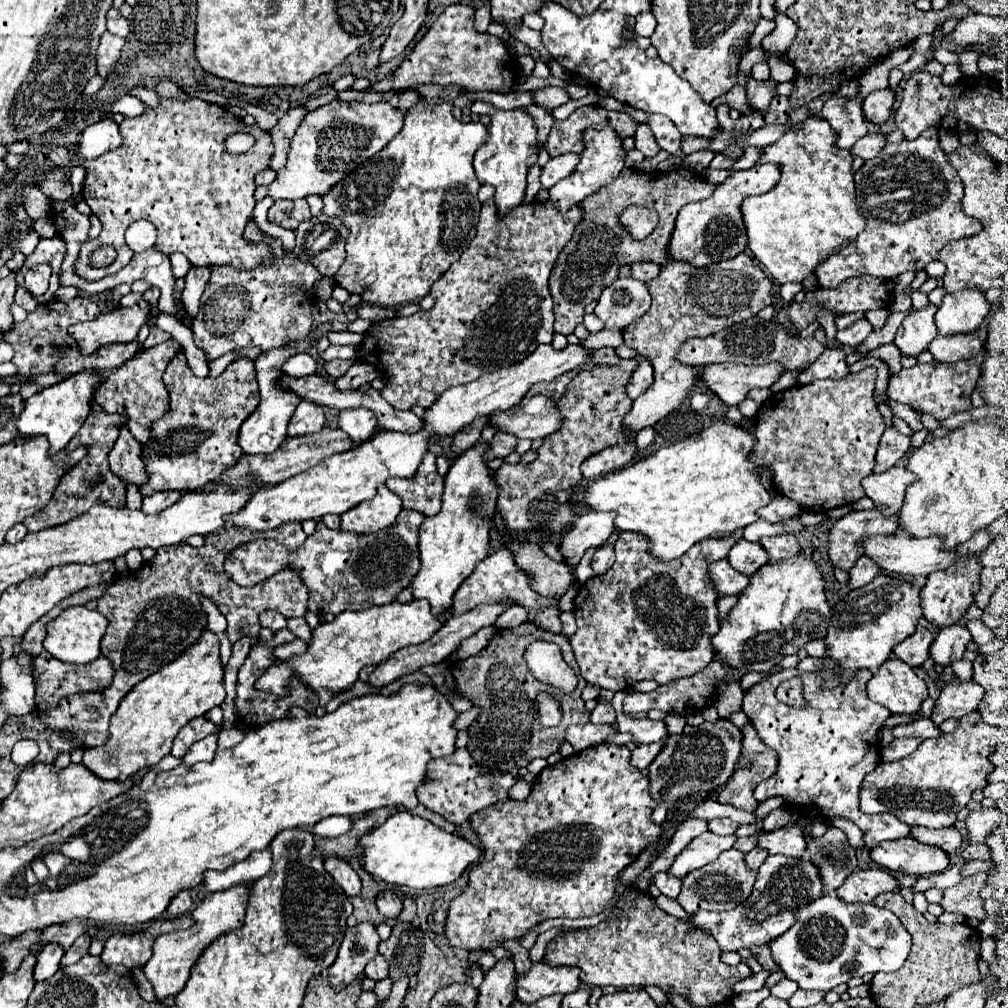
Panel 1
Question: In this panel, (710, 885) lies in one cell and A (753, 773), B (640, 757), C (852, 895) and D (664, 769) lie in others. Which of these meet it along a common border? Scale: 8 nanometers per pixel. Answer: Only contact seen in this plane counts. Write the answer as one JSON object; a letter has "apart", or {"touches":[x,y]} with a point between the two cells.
{"A":"apart","B":"apart","C":"apart","D":"apart"}

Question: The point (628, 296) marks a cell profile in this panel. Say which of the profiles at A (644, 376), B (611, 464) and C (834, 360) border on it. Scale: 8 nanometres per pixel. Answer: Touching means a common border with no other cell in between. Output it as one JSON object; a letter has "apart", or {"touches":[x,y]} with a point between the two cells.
{"A":"apart","B":{"touches":[646,311]},"C":"apart"}

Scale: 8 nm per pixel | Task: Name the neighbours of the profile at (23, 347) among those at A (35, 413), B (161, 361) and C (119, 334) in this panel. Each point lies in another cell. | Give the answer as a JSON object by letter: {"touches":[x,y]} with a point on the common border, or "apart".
{"A":{"touches":[82,370]},"B":{"touches":[127,361]},"C":{"touches":[100,347]}}

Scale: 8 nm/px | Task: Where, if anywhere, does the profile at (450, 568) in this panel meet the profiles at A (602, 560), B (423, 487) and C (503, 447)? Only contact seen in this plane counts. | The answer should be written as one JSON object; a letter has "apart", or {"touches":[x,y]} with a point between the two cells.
{"A":"apart","B":{"touches":[440,500]},"C":{"touches":[485,453]}}

